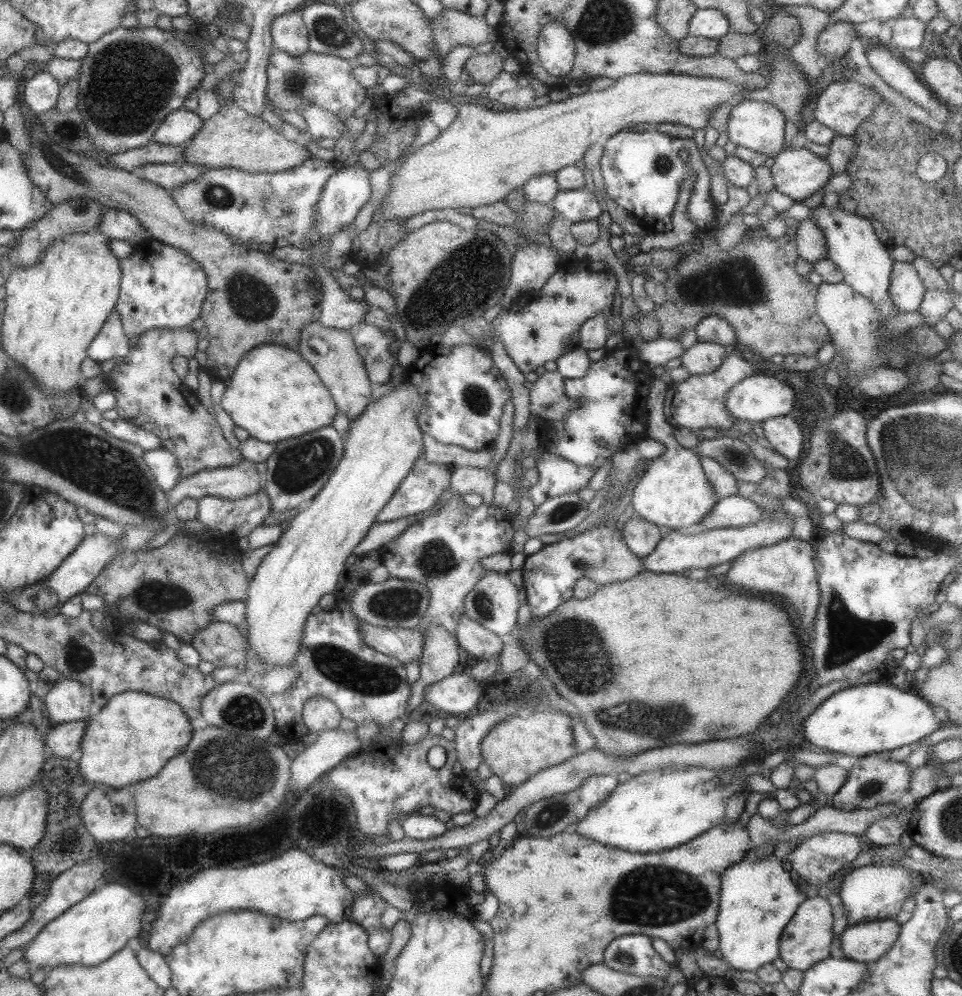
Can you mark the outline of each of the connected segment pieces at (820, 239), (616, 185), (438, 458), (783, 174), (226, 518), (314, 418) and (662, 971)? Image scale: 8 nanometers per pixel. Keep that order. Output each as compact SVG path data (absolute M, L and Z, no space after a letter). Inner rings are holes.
M810 217L798 222L796 233L796 252L798 257L811 264L821 259L827 259L826 241L819 227L813 224Z
M654 129L646 132L621 130L603 141L598 164L608 197L640 219L649 231L662 233L671 230L671 214L679 200L679 186L688 174L695 174L696 182L686 200L686 217L701 230L708 228L709 221L715 220L717 211L709 192L710 173L692 139L672 138ZM682 149L688 152L686 162L678 156Z
M423 432L421 435L423 454L427 462L445 464L451 468L466 466L483 468L487 467L493 459L493 453L490 451L465 450L461 446L437 442L437 439Z
M805 148L782 149L771 168L773 189L795 202L801 202L817 191L828 187L831 178L829 164L825 158L811 154Z
M261 488L255 493L243 498L235 500L227 500L217 497L197 498L197 516L198 520L207 529L218 531L219 533L227 534L231 532L237 537L247 536L253 528L263 525L263 519L270 513L271 505L269 505L269 497Z
M264 344L241 354L233 374L224 381L221 408L235 426L261 442L276 443L331 424L338 410L313 367L298 351Z
M641 933L624 934L614 938L603 951L602 963L610 969L622 973L634 974L640 977L651 975L659 977L659 979L665 979L672 966L672 964L663 961L659 954L651 947L651 937Z

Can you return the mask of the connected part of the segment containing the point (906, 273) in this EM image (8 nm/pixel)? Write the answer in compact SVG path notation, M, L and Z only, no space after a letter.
M894 261L887 291L898 312L913 312L917 311L926 290L912 263Z

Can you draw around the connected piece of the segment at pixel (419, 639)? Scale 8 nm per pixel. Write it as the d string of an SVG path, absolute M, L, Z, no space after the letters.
M359 621L362 642L402 663L420 660L424 638L417 628L385 628Z

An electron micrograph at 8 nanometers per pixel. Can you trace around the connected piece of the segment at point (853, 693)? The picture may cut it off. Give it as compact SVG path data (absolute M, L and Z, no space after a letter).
M899 682L896 684L859 684L853 688L845 688L829 696L809 718L803 720L803 736L810 744L814 744L821 750L841 752L858 758L883 751L891 751L904 744L912 745L921 738L931 734L935 730L945 726L935 718L933 705L923 699L917 690L903 691L899 689Z

